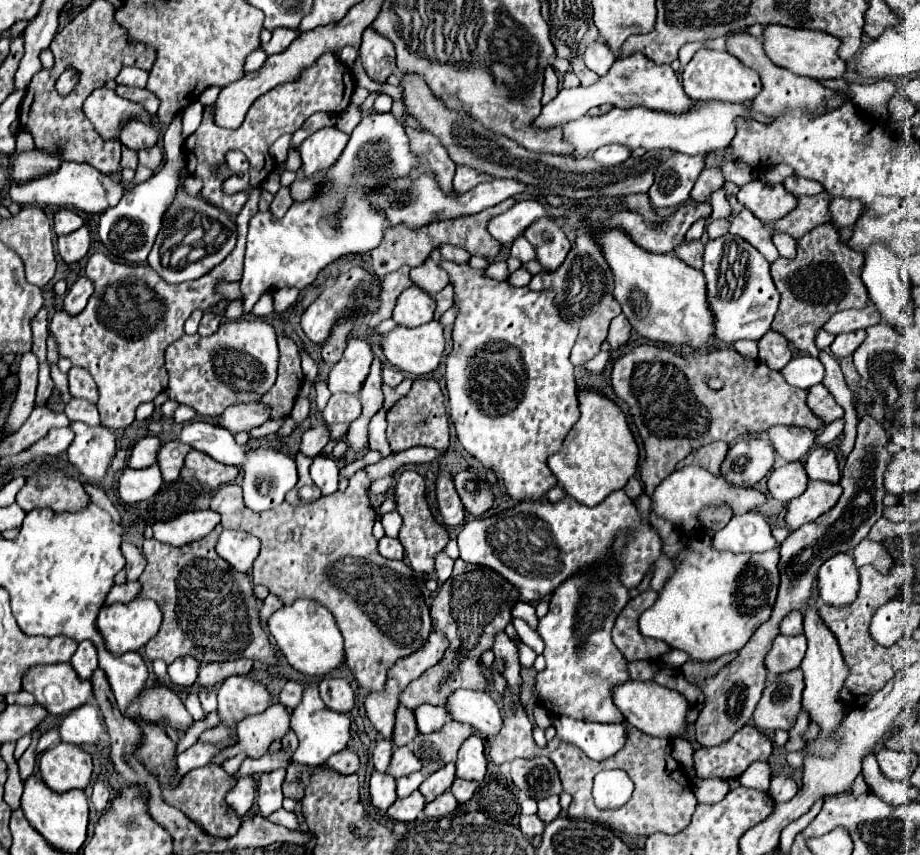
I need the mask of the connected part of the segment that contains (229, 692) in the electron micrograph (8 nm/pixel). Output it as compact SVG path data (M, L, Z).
M231 676L219 688L219 716L223 724L235 728L249 714L261 714L269 706L269 692L249 676Z

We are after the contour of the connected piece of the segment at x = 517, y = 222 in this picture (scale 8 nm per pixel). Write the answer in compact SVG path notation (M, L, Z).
M535 200L517 202L505 214L493 216L487 224L487 230L499 244L511 244L515 238L519 238L523 234L523 230L533 220L537 220L537 216L547 216L545 204L535 202Z

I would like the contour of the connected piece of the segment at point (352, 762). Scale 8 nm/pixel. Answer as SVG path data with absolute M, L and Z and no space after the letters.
M345 748L343 752L333 754L323 766L331 768L331 770L343 774L343 776L347 776L347 774L353 774L353 772L359 770L359 756L357 756L357 752Z

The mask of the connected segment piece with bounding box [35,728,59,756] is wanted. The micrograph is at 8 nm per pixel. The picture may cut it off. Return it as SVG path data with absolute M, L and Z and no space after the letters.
M57 728L55 730L49 730L47 734L43 734L41 738L39 738L39 742L37 742L37 746L35 746L35 756L37 754L43 754L47 748L51 748L51 746L55 746L59 740L57 740Z

